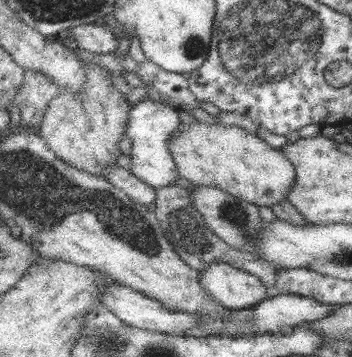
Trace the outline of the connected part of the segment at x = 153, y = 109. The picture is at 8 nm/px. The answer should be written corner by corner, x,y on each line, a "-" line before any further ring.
143,98
130,110
130,121
127,122
126,136
132,143
130,151
130,171
145,184
160,189
173,185
180,172
170,151
170,138
179,130
181,118
174,107
163,101

